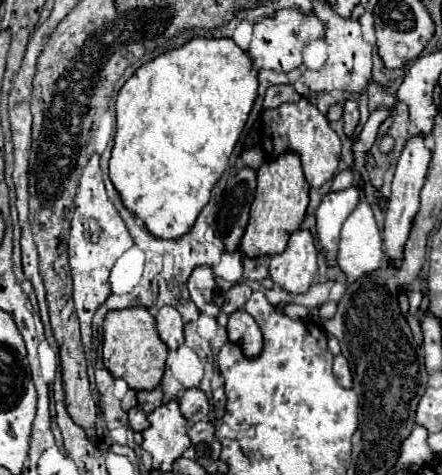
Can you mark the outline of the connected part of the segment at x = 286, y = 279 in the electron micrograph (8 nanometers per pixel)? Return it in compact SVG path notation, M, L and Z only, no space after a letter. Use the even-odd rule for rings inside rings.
M309 230L295 232L285 252L271 256L271 280L289 294L303 294L317 276L317 248Z

